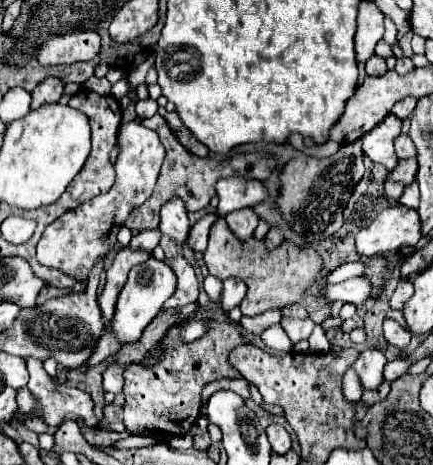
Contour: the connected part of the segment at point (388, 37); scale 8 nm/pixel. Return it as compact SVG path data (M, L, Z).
M386 18L386 20L384 20L384 24L386 24L386 34L384 34L384 40L392 46L394 56L396 56L396 58L402 58L402 56L404 56L404 52L402 52L402 48L400 48L400 42L398 42L398 30L396 30L394 22L392 22L390 18Z

